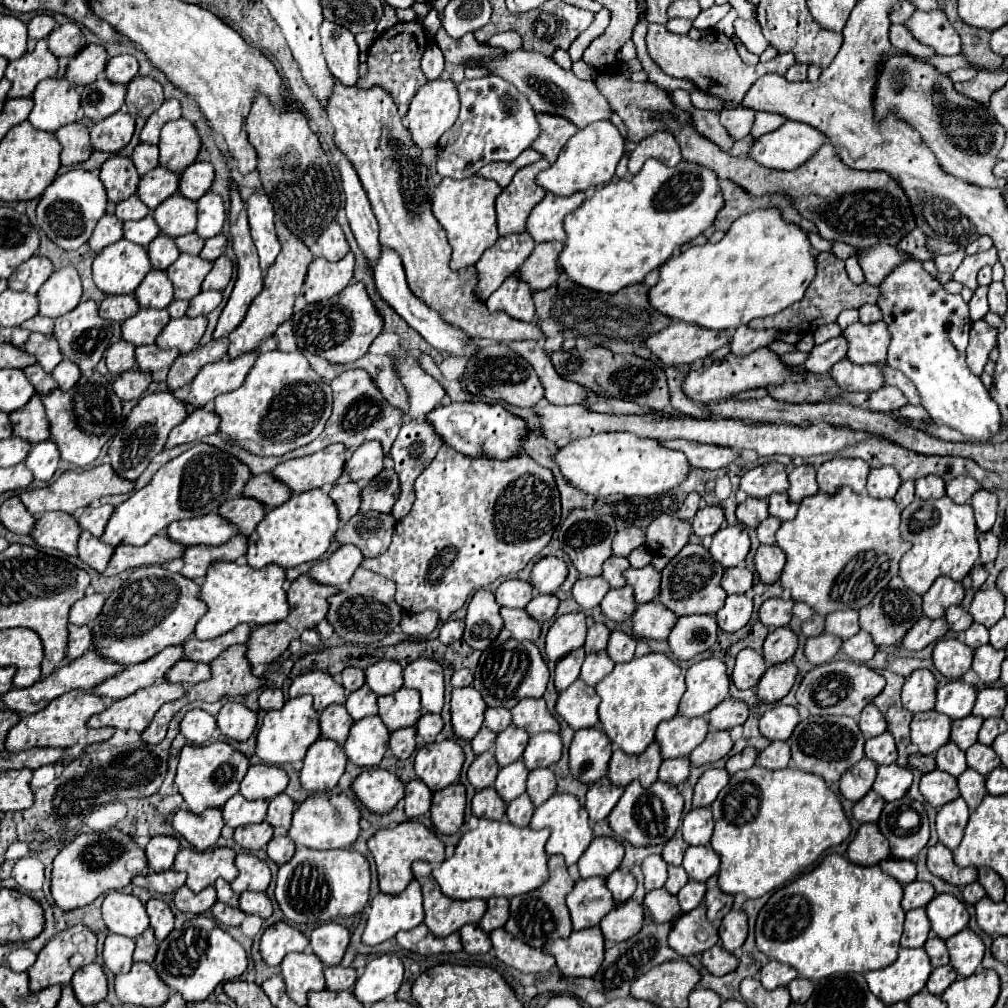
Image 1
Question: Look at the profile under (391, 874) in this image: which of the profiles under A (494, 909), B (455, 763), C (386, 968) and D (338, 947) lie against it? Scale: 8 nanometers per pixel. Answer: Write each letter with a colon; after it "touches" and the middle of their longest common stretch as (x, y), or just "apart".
A: apart
B: apart
C: apart
D: apart

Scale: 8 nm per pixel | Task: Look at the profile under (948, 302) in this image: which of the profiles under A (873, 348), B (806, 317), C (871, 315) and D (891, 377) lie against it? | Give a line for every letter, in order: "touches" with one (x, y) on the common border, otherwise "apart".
A: touches (889, 339)
B: touches (879, 295)
C: touches (880, 311)
D: touches (908, 378)

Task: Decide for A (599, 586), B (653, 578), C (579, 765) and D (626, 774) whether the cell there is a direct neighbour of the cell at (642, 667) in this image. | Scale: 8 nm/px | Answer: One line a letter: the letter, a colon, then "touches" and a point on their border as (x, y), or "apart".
A: apart
B: apart
C: touches (606, 736)
D: touches (634, 755)

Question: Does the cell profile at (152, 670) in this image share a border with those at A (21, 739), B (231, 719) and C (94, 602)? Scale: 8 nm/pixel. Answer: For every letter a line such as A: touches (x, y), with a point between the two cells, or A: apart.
A: touches (100, 696)
B: apart
C: apart

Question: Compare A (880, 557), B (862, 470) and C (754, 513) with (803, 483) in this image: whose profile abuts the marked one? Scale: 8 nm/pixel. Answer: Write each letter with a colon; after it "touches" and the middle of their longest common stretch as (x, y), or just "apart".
A: touches (808, 496)
B: touches (816, 480)
C: apart

